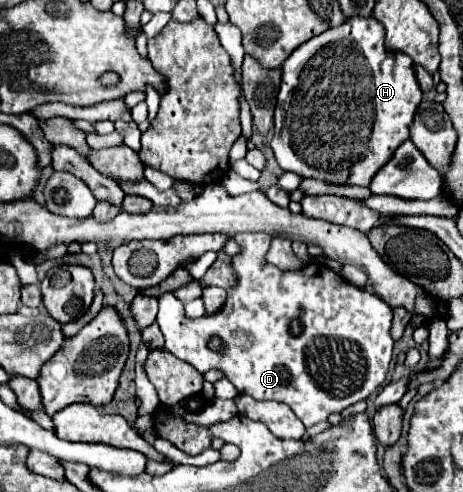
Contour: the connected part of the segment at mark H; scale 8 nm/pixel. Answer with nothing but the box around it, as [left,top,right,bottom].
[270,16,422,186]

